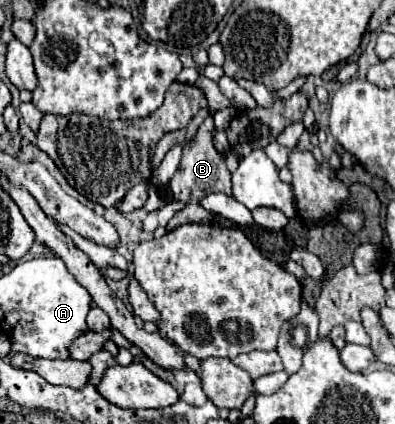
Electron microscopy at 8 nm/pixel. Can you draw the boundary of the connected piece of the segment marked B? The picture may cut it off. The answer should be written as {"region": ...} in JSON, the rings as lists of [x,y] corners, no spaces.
{"region":[[[205,119],[205,123],[201,123],[201,127],[197,129],[195,137],[183,145],[181,165],[179,165],[177,173],[173,175],[173,181],[169,185],[173,191],[173,197],[187,201],[187,207],[183,211],[175,213],[175,217],[167,223],[167,231],[175,229],[183,223],[207,223],[209,221],[209,219],[195,219],[195,201],[199,197],[215,193],[215,191],[223,191],[223,193],[231,195],[231,173],[225,167],[223,155],[213,147],[213,121],[211,119]]]}

